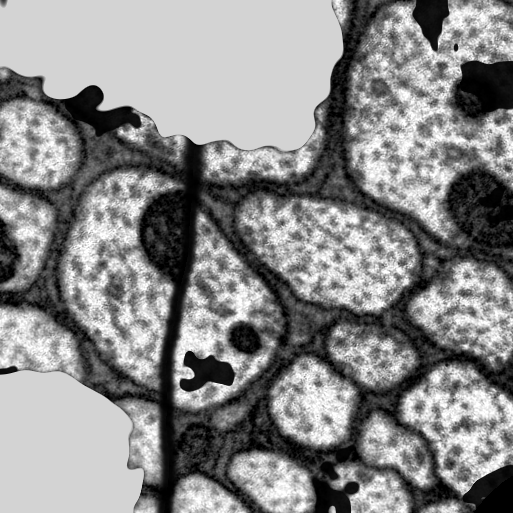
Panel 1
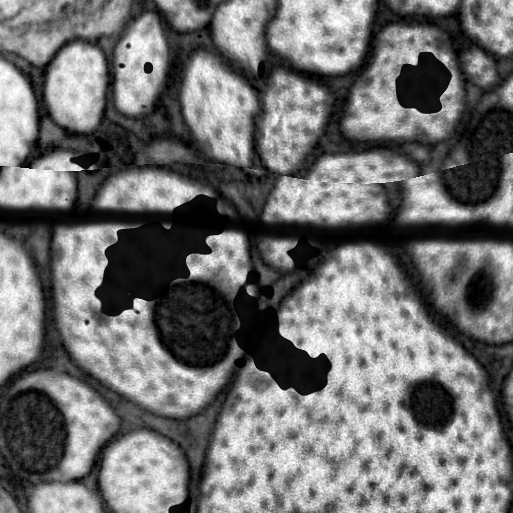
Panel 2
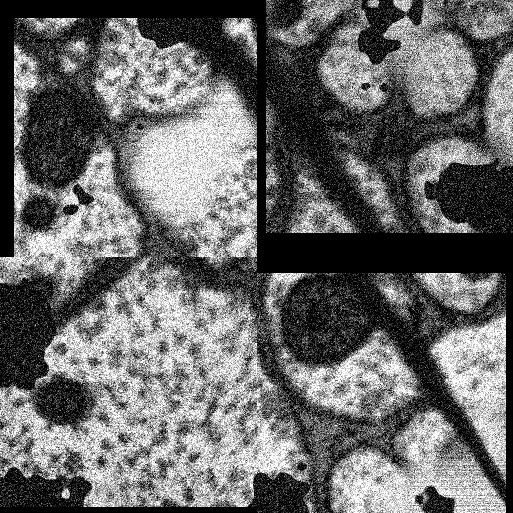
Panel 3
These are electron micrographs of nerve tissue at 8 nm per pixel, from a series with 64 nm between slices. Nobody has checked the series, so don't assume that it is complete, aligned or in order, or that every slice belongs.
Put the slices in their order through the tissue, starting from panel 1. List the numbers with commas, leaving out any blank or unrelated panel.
1, 2, 3

